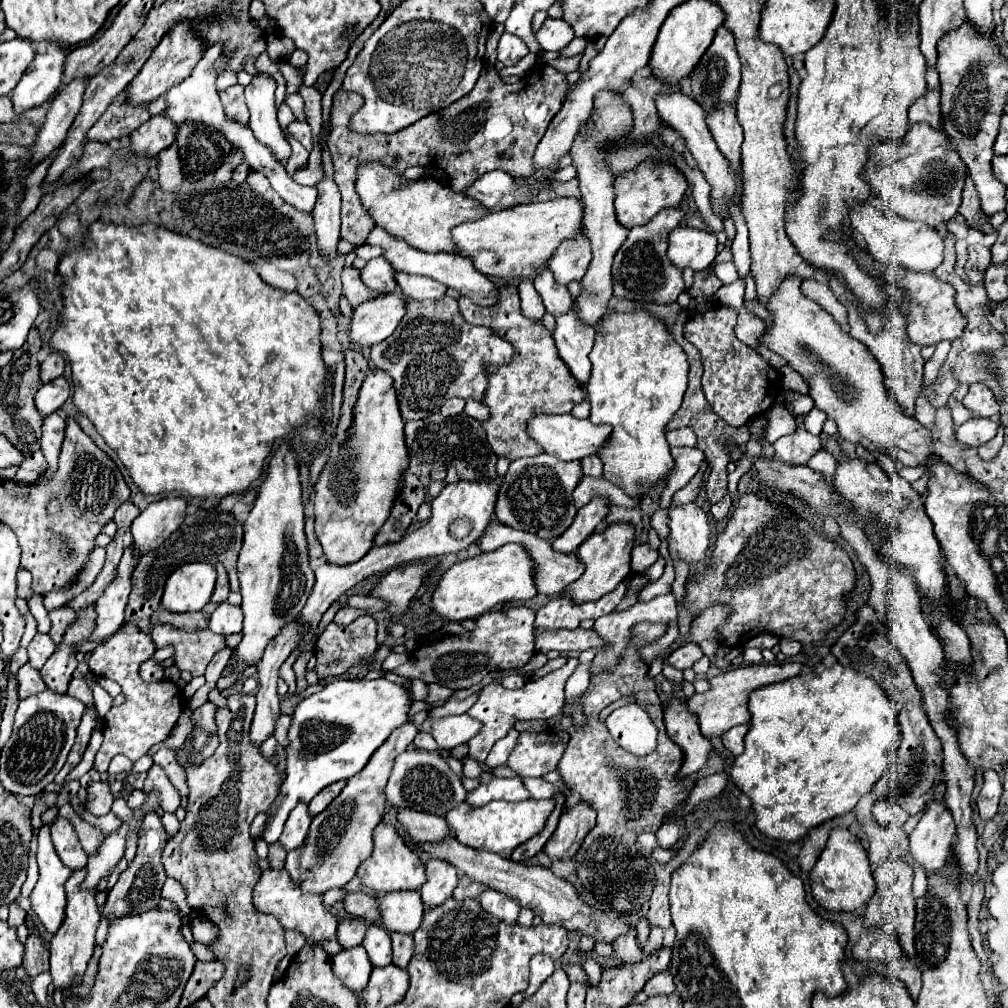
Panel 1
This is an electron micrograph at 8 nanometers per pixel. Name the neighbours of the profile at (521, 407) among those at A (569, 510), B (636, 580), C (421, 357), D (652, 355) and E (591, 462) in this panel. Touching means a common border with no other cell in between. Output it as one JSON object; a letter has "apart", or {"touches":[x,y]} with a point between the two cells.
{"A":{"touches":[527,456]},"B":"apart","C":{"touches":[497,335]},"D":{"touches":[585,391]},"E":"apart"}

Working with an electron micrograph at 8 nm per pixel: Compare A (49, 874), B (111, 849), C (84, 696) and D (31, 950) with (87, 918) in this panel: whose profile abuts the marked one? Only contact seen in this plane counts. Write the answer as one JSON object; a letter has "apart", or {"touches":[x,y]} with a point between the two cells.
{"A":{"touches":[66,902]},"B":{"touches":[84,879]},"C":"apart","D":{"touches":[48,961]}}

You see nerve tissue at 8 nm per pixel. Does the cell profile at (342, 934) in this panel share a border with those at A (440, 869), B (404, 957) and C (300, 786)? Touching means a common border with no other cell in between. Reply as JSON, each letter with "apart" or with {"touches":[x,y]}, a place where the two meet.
{"A":"apart","B":"apart","C":"apart"}

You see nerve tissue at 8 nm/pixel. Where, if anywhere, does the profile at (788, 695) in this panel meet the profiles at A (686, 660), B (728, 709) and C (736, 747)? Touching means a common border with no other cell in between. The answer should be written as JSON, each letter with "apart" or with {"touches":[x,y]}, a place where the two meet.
{"A":"apart","B":{"touches":[767,685]},"C":{"touches":[744,741]}}

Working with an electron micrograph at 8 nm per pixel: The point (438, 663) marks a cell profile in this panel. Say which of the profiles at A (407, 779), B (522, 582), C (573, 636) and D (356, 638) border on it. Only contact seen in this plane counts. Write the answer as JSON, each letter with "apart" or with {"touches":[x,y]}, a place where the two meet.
{"A":"apart","B":{"touches":[491,610]},"C":{"touches":[534,641]},"D":"apart"}

